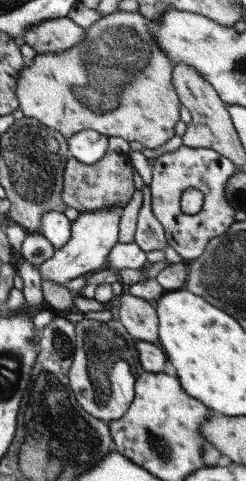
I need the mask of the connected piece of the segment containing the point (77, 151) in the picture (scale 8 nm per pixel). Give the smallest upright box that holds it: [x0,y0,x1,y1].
[67,131,109,165]

